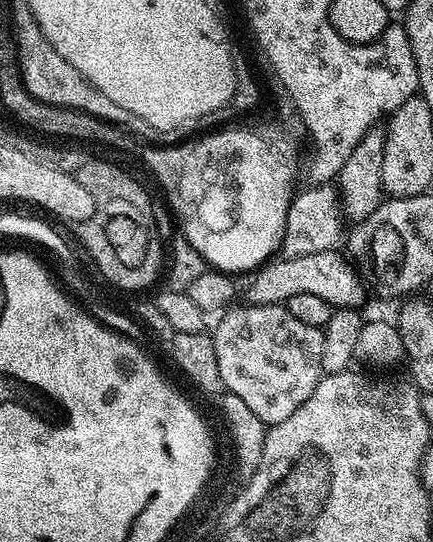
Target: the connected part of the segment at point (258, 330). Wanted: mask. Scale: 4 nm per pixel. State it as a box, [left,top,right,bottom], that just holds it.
[212,304,323,427]

